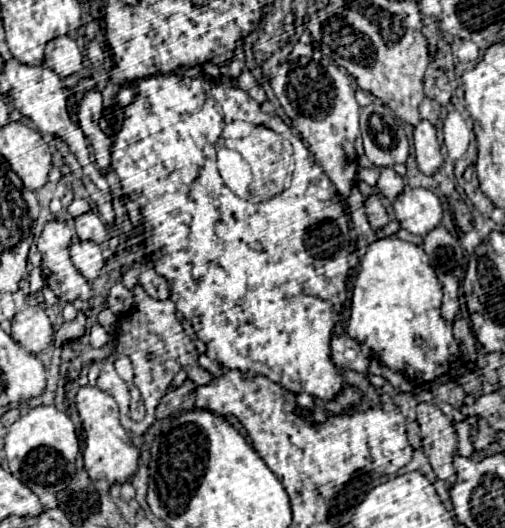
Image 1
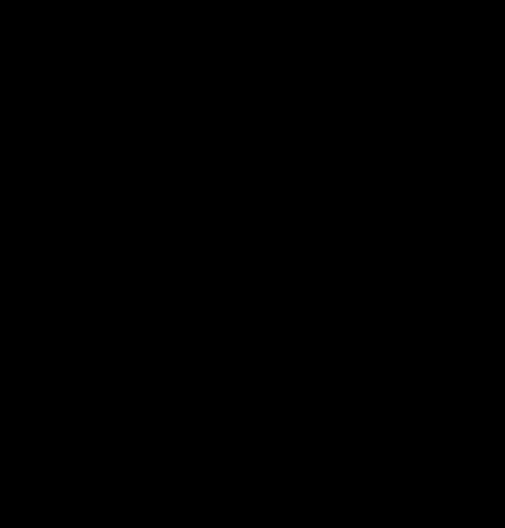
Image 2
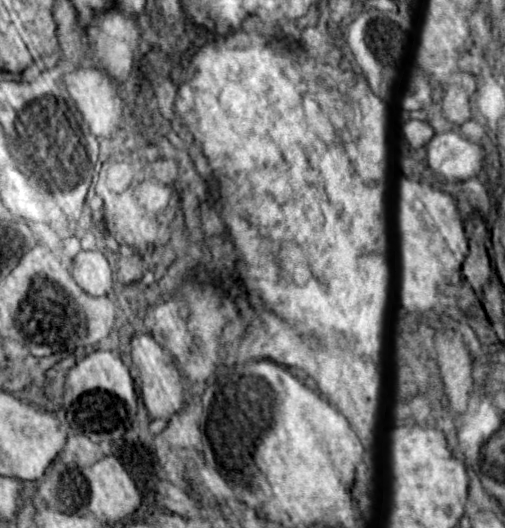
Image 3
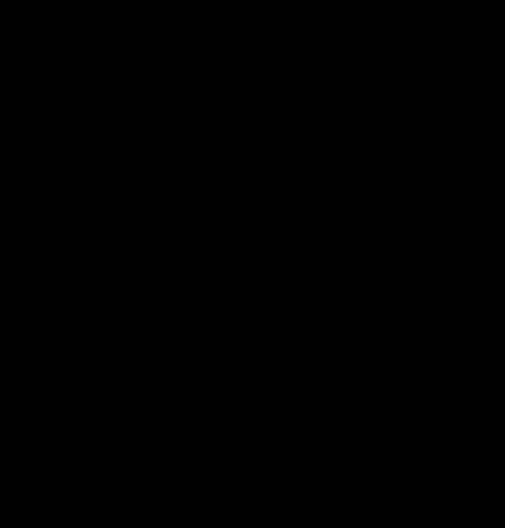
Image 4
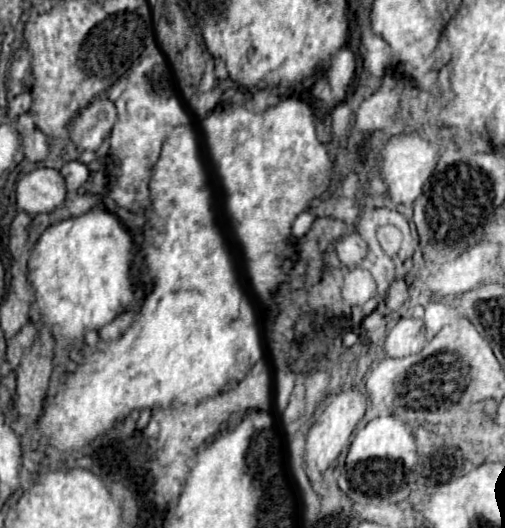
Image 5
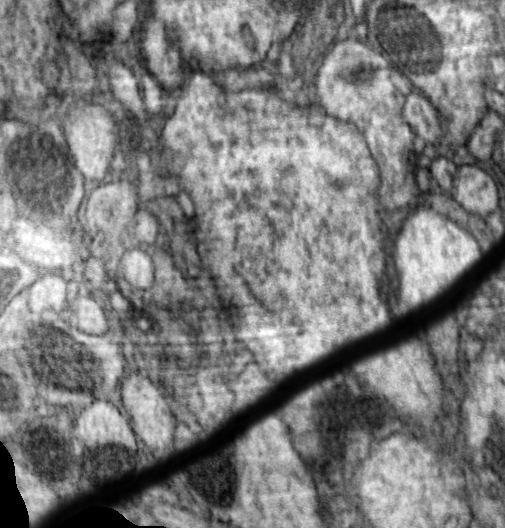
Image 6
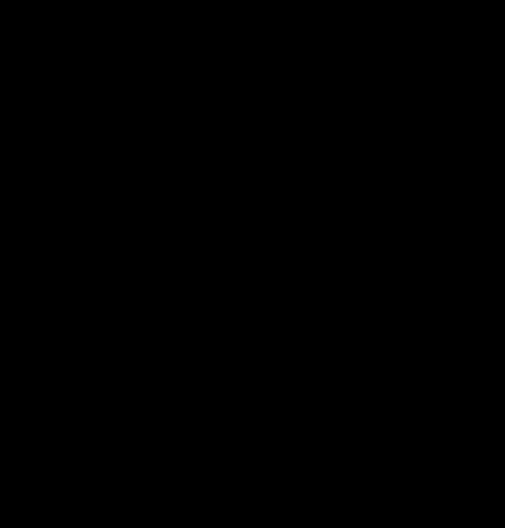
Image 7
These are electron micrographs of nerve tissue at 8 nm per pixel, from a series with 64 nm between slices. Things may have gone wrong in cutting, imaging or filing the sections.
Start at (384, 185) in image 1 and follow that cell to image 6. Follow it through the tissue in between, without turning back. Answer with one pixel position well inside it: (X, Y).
(442, 169)

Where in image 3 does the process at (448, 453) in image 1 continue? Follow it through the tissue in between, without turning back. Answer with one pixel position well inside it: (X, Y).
(453, 361)

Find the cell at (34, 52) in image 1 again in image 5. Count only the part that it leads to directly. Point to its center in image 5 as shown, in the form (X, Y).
(404, 11)

